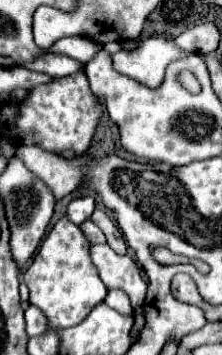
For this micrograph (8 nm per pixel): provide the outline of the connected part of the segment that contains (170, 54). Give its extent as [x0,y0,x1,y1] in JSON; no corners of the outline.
[113,35,187,87]

